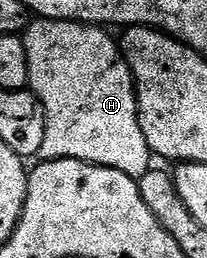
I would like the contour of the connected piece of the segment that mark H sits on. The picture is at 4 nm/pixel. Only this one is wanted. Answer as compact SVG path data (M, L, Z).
M36 19L29 24L23 34L24 46L26 47L26 59L30 63L29 86L36 97L42 103L46 115L46 139L42 139L42 151L39 155L40 161L57 161L58 159L78 159L91 165L110 167L114 171L122 171L122 175L130 175L139 179L146 175L154 165L154 154L146 143L146 135L142 135L140 126L140 112L136 109L136 84L132 81L130 67L124 61L117 38L111 37L109 30L95 25L82 25L78 21L49 21L47 19Z

